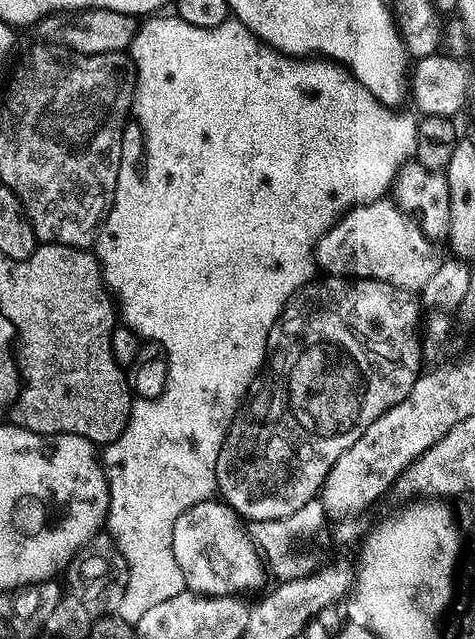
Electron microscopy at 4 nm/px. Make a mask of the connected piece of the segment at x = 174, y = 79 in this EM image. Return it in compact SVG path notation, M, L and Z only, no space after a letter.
M151 16L146 19L147 22L136 29L135 35L132 36L129 47L129 62L133 67L133 81L135 84L135 95L131 98L130 117L133 119L128 121L123 128L123 143L121 144L121 164L117 172L117 184L115 185L115 197L111 199L110 207L100 225L97 235L97 257L103 268L104 281L107 287L114 295L117 295L118 303L121 305L121 318L126 325L130 326L140 339L151 342L159 342L162 353L165 355L167 362L167 386L164 389L163 395L156 398L155 401L137 400L131 405L131 416L129 424L125 428L123 435L116 442L111 442L108 446L102 447L101 450L101 465L103 473L107 475L107 491L109 492L109 508L107 509L106 529L109 531L112 538L115 539L119 551L125 556L127 561L127 591L121 600L117 614L118 617L124 618L129 623L140 622L142 618L149 612L149 608L153 608L156 604L161 604L165 600L169 600L173 596L177 596L185 588L183 581L183 572L181 564L175 559L175 541L173 540L173 524L177 524L177 516L181 516L181 512L185 512L189 508L193 508L193 504L201 504L202 502L214 499L217 494L219 481L215 475L217 468L217 456L221 452L227 440L227 432L232 429L235 418L235 413L239 410L239 405L243 402L243 397L247 394L247 389L255 382L255 377L259 374L259 369L264 369L265 359L268 357L267 341L269 340L269 332L273 328L275 321L281 316L281 312L285 309L291 297L312 281L317 274L317 265L315 261L315 246L318 240L339 218L343 217L348 210L355 206L365 205L367 202L373 202L377 199L382 199L395 185L395 177L399 175L399 170L402 169L407 162L412 161L415 157L415 149L417 148L417 132L419 123L414 113L405 114L402 117L395 116L396 111L388 106L378 102L371 93L360 84L357 79L344 70L342 66L330 60L296 60L286 54L281 54L274 50L273 47L260 42L258 36L251 34L249 28L245 28L245 24L241 24L238 18L228 17L226 22L217 24L217 28L210 30L209 28L193 28L193 24L185 24L185 20L181 20L177 16L171 18L159 18L163 16Z

